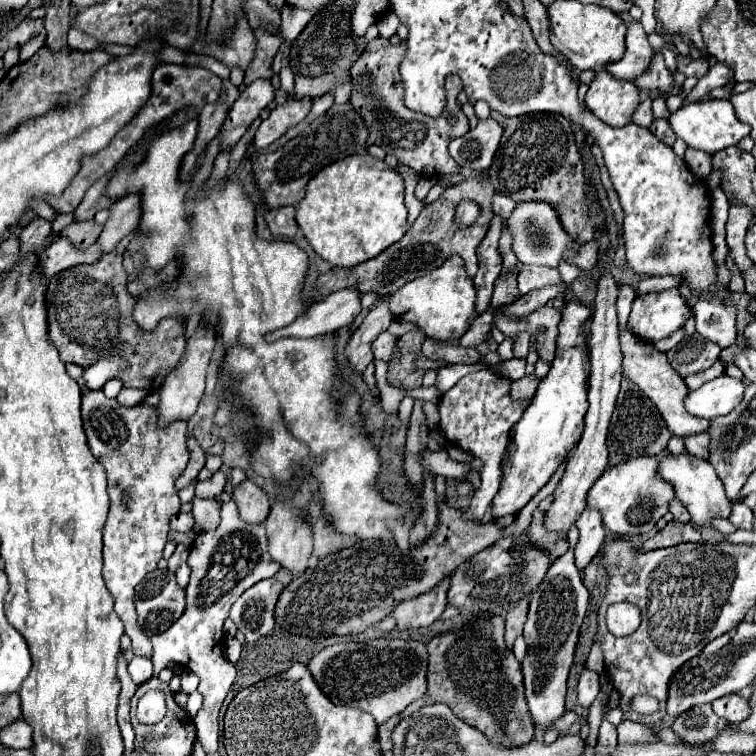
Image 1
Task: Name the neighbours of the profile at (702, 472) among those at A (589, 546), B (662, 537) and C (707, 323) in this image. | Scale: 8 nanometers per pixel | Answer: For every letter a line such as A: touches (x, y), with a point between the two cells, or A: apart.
A: apart
B: touches (695, 525)
C: apart

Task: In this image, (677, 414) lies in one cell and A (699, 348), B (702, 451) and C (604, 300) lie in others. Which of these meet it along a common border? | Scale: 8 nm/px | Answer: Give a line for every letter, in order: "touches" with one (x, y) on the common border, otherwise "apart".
A: touches (673, 368)
B: touches (695, 434)
C: touches (620, 351)

